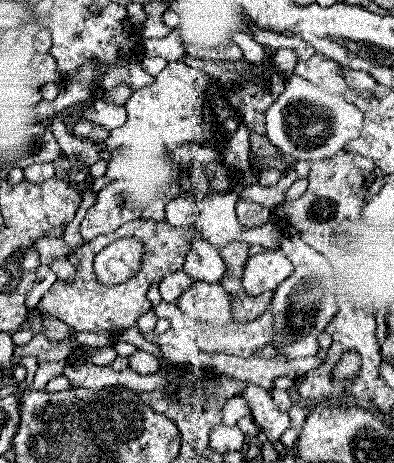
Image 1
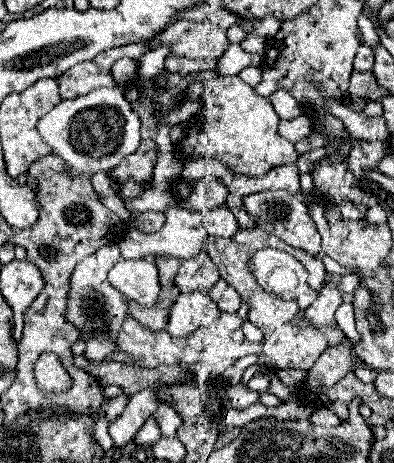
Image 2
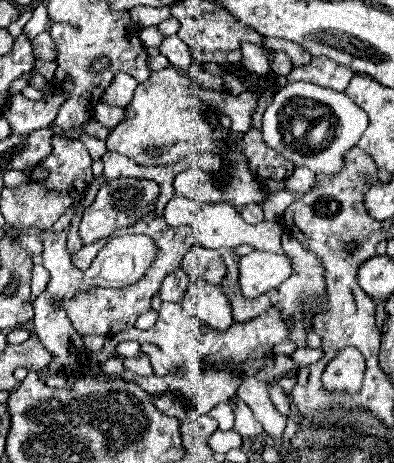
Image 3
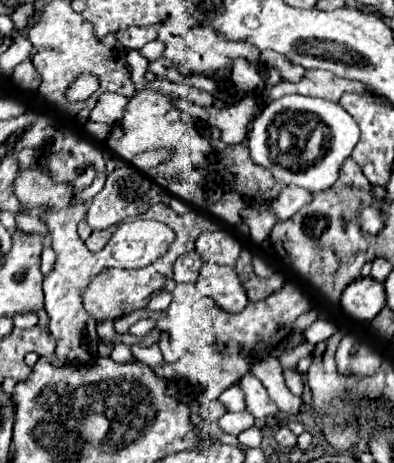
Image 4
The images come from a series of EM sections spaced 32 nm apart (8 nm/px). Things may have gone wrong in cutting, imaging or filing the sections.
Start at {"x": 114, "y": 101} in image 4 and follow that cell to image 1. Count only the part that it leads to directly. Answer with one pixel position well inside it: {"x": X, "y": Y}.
{"x": 121, "y": 95}

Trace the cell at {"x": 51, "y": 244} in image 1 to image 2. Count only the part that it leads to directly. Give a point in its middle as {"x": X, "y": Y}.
{"x": 350, "y": 282}

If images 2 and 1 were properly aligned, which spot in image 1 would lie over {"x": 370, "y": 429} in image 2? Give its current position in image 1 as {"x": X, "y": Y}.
{"x": 14, "y": 391}

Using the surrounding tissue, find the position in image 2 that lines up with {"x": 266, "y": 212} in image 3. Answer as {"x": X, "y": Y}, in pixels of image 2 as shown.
{"x": 135, "y": 220}

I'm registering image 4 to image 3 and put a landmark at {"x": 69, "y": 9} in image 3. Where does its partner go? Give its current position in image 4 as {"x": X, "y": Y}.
{"x": 52, "y": 33}

